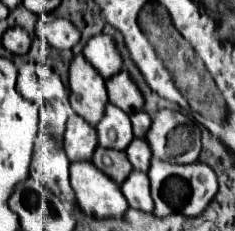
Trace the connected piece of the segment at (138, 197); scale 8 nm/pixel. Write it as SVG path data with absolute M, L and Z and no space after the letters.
M133 170L133 174L129 174L129 178L121 184L125 198L129 198L129 206L131 208L139 208L143 212L153 212L155 204L151 198L151 180L147 176L147 172L141 170Z

